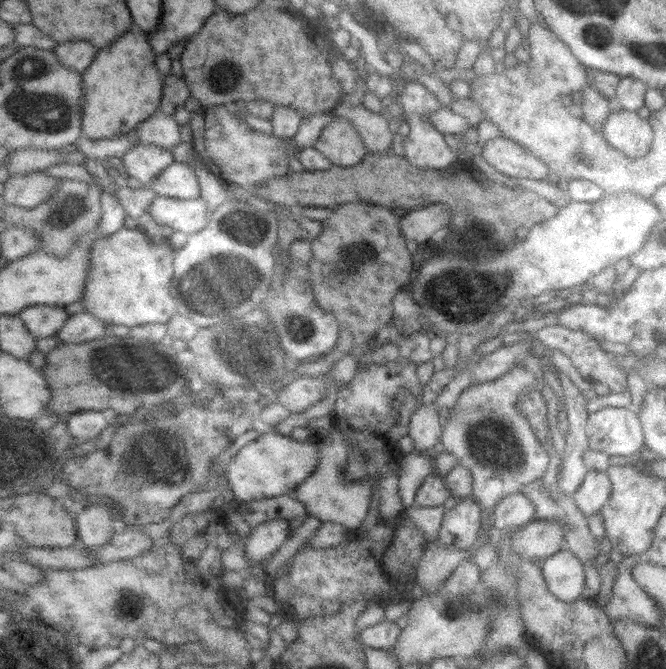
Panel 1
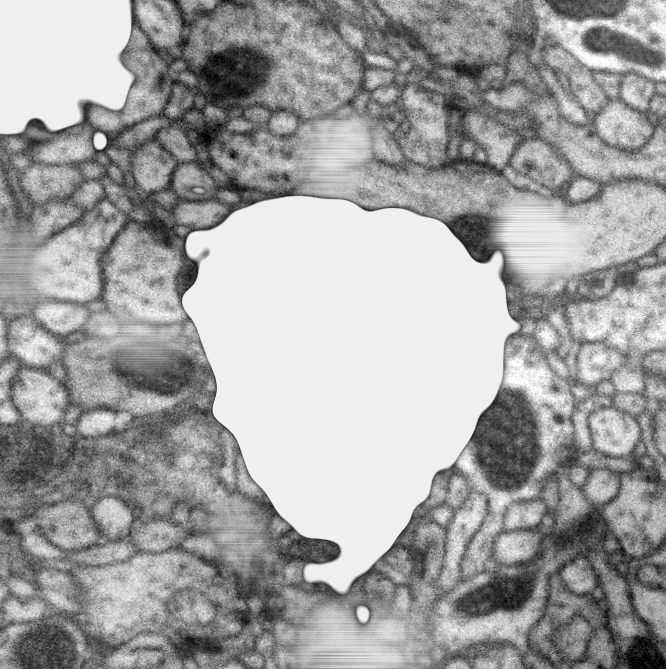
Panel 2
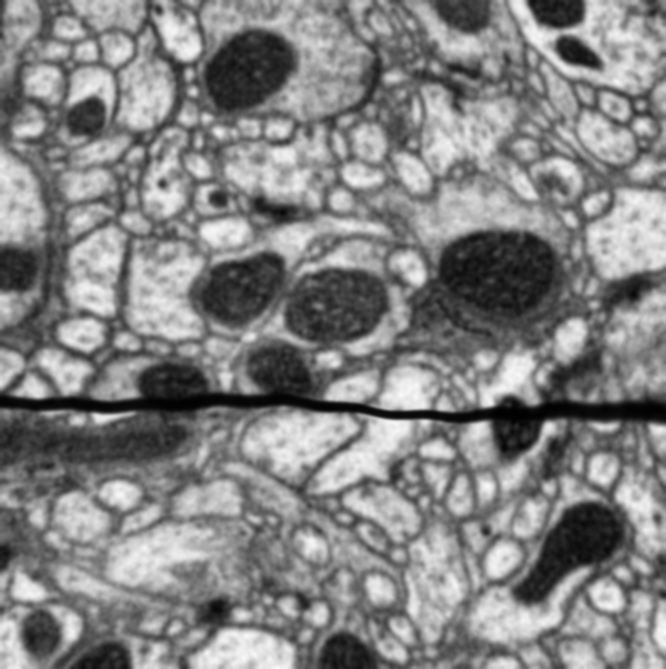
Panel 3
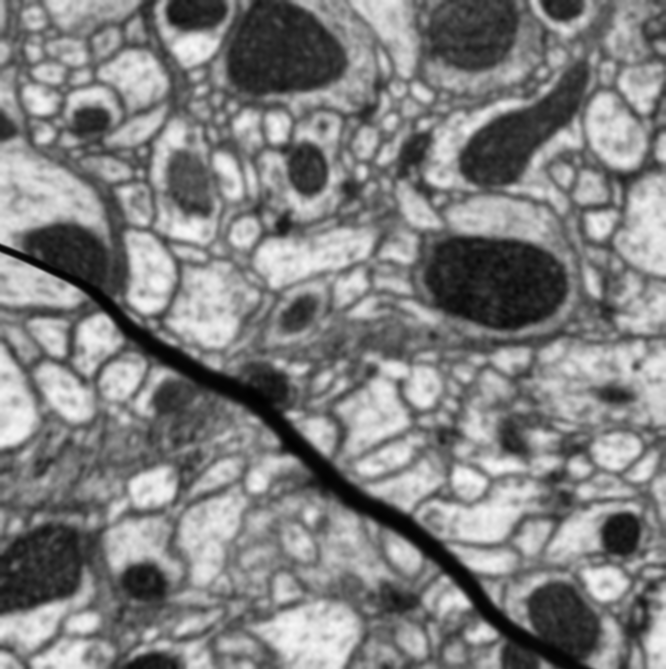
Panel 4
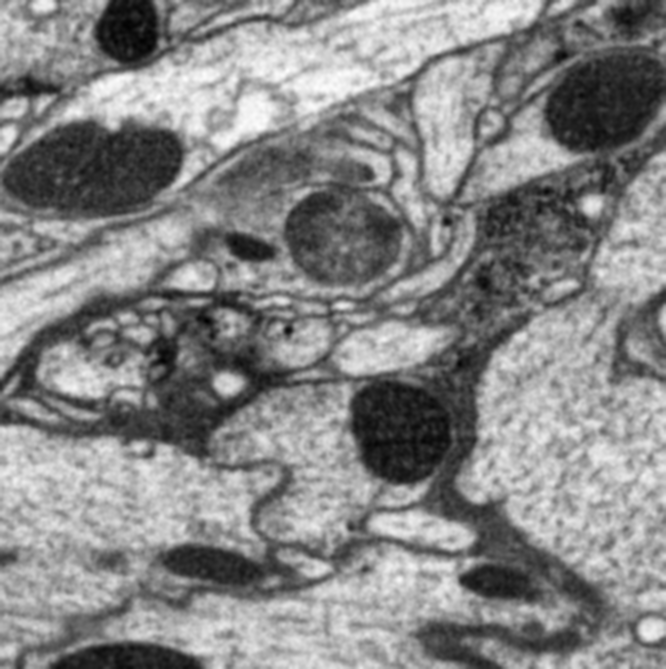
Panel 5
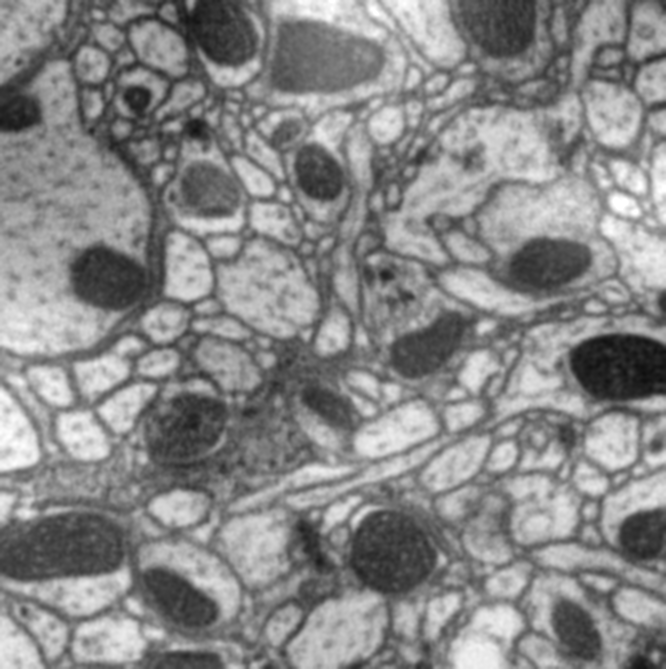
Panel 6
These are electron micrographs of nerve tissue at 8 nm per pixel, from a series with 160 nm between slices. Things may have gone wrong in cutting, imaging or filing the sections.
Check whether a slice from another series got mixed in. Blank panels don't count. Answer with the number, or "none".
5

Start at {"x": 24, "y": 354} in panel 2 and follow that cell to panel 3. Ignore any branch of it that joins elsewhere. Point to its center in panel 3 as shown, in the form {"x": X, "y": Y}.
{"x": 70, "y": 374}

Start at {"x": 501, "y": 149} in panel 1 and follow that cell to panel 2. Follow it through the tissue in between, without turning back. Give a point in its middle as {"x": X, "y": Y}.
{"x": 533, "y": 158}

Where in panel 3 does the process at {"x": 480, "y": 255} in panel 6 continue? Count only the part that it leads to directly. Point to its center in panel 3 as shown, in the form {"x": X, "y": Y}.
{"x": 410, "y": 172}

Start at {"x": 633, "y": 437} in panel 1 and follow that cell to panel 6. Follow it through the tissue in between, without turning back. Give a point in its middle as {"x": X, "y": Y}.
{"x": 612, "y": 439}

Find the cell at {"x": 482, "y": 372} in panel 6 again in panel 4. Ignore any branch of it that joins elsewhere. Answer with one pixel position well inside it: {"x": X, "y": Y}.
{"x": 420, "y": 390}

